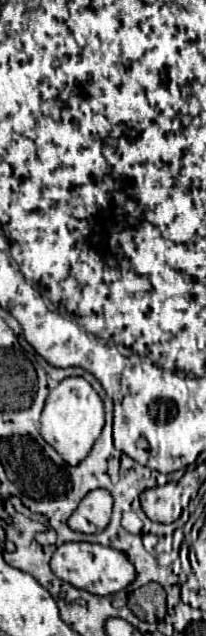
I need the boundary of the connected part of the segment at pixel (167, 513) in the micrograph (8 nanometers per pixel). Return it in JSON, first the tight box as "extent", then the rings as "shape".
{"extent":[141,483,173,523],"shape":[[[173,483],[163,487],[153,487],[141,493],[141,507],[151,521],[171,523],[173,521]]]}

